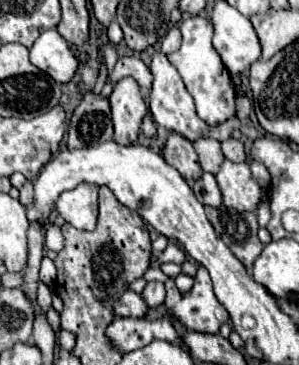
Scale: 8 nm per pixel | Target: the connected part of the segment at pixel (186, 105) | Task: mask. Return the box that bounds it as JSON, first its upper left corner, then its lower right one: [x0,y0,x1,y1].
[148,53,240,141]

